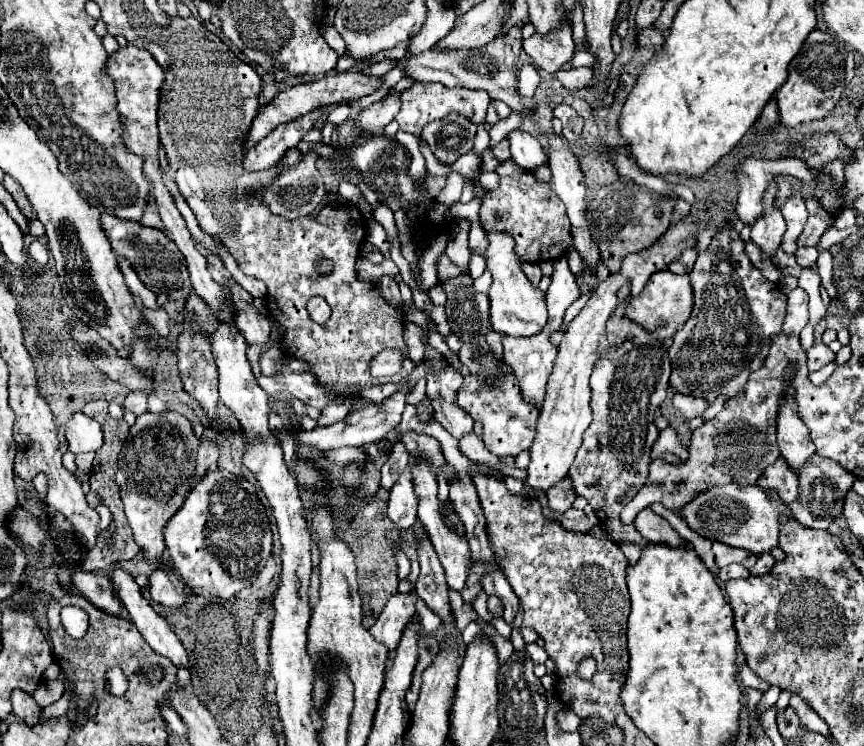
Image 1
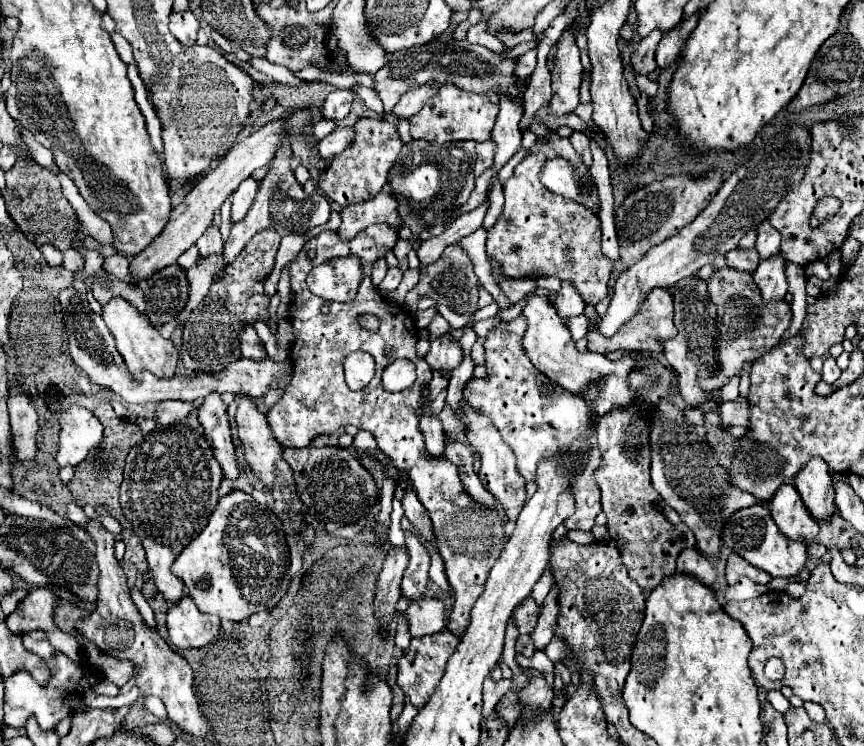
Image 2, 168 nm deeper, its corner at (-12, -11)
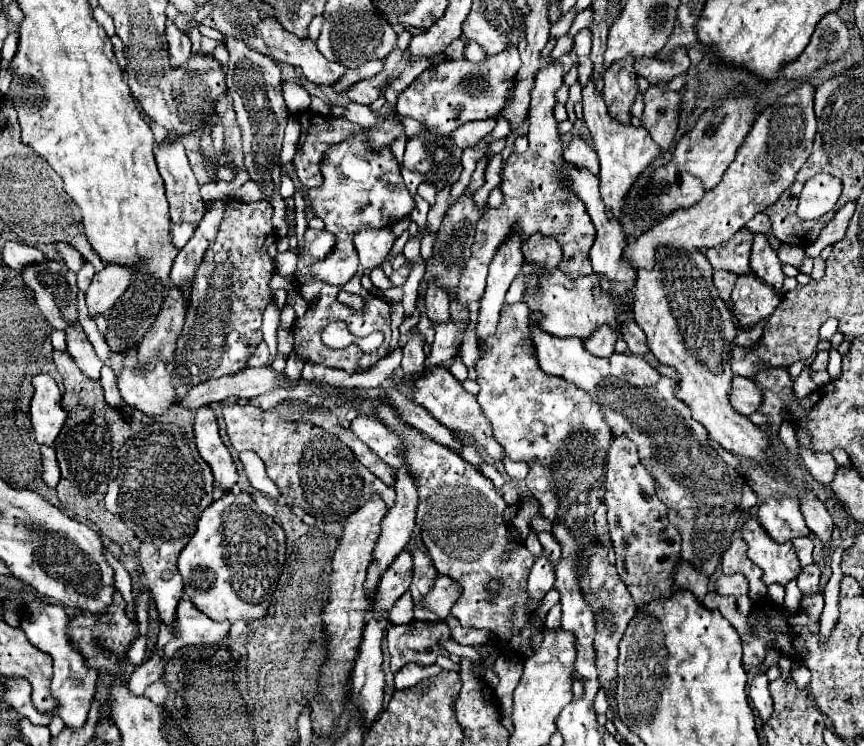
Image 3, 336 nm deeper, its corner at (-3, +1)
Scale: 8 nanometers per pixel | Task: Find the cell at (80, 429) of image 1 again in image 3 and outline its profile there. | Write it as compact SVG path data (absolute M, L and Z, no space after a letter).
M37 375L33 379L33 399L31 399L31 425L39 445L53 445L67 423L69 411L63 407L63 393L49 375Z

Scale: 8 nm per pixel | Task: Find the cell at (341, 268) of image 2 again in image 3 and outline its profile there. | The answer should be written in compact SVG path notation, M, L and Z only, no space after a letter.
M355 135L333 145L321 161L321 173L325 179L323 185L309 189L307 197L315 215L325 221L325 229L337 237L337 245L325 259L311 263L309 273L313 279L343 287L357 273L359 265L353 247L355 231L365 225L391 227L413 211L415 201L403 183L401 169L393 159L393 153L389 149L369 153L363 135Z

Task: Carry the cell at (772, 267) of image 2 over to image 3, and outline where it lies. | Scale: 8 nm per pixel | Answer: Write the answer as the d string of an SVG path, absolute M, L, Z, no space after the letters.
M755 273L739 275L731 297L735 317L741 325L759 323L761 319L771 317L775 307L781 303L781 297L775 295L773 287L759 283L759 279L755 279Z

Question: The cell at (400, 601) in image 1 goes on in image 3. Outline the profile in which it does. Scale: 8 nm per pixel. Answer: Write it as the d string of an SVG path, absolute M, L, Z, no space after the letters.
M437 577L431 591L427 595L423 595L423 599L419 603L415 603L415 607L427 607L435 615L439 615L439 619L447 619L451 605L459 597L459 591L461 591L459 585L455 581L451 581L449 577Z

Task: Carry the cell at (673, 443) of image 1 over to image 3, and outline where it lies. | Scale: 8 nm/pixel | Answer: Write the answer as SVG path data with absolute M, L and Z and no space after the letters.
M529 315L533 355L539 367L549 375L565 377L579 389L587 391L603 411L615 435L625 433L639 451L639 459L651 473L657 485L657 497L667 505L671 523L683 537L681 557L707 575L719 567L723 551L731 543L731 533L737 529L739 515L757 503L757 493L749 483L719 459L711 447L707 429L691 417L687 405L677 399L675 381L663 377L645 359L625 353L611 357L591 355L581 339L561 339L539 329L539 317Z

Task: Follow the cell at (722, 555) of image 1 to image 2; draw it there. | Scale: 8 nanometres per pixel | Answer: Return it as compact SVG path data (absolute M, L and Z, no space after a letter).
M732 553L728 557L728 563L726 563L726 579L728 579L728 585L734 585L738 577L748 577L752 579L754 583L760 583L760 585L768 585L772 581L772 577L760 569L756 569L754 565L750 565L746 559L742 559L740 555Z

